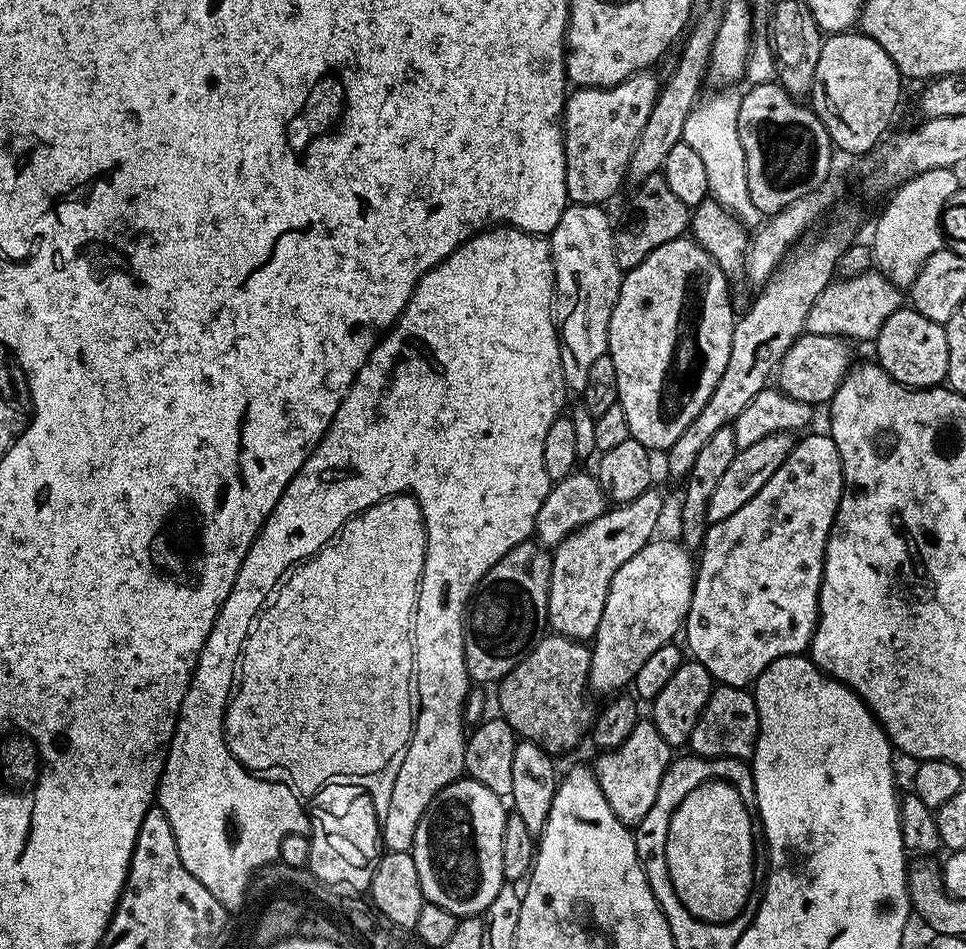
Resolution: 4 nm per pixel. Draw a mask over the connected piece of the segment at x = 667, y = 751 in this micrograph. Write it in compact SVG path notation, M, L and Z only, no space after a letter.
M644 718L634 726L630 738L626 738L622 746L597 755L594 763L596 780L600 783L606 802L610 802L610 810L614 810L616 817L624 824L638 825L642 818L646 818L646 814L650 814L650 806L654 806L654 798L658 798L658 786L674 759L672 752L673 745L668 744L662 734L658 734L651 719Z

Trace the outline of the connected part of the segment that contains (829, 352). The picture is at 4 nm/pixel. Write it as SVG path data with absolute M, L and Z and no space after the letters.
M805 332L786 350L778 365L778 387L790 398L813 406L827 405L834 398L838 386L853 367L852 352L841 337Z

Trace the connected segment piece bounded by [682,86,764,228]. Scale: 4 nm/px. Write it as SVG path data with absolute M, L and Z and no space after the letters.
M726 86L708 100L703 99L697 103L683 126L682 142L693 147L701 157L706 169L709 193L729 212L735 213L747 227L754 228L763 221L764 216L754 206L753 198L749 194L745 154L737 130L743 93L737 90L737 87Z

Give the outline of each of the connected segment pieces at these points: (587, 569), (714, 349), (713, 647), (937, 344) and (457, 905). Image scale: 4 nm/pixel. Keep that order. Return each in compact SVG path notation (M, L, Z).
M651 486L640 497L619 506L609 507L577 532L572 532L561 544L555 545L552 557L552 573L548 583L548 628L557 636L588 642L602 622L602 610L606 606L606 594L614 574L638 550L653 539L652 531L664 512L664 496L656 486Z
M691 238L671 240L666 242L666 246L658 246L658 250L654 250L654 254L650 254L650 258L646 258L638 266L629 268L623 273L618 302L614 306L614 314L610 314L607 355L611 356L614 362L614 374L618 382L616 398L622 406L622 410L626 410L626 422L630 422L630 437L649 450L655 450L655 448L666 450L670 446L674 446L674 442L678 442L678 438L682 438L682 430L686 430L686 426L690 426L690 422L694 422L694 418L698 418L702 406L706 406L710 394L714 394L714 386L718 386L718 378L722 378L722 374L726 370L726 362L730 362L734 315L732 316L732 300L728 297L728 284L730 284L729 277L725 276L718 266L718 262L714 262L714 258L710 258L708 251Z
M831 435L807 436L800 438L805 440L797 439L793 443L786 462L774 470L770 482L766 482L742 510L717 524L709 523L704 534L682 636L688 639L686 648L691 659L706 666L713 681L720 684L748 688L770 662L783 656L807 653L816 632L824 551L844 493L844 475L838 446Z
M905 306L899 308L886 322L882 322L882 330L876 335L874 341L879 367L885 368L899 384L905 384L908 388L935 388L946 381L946 334L944 325L938 322L930 322L922 314L918 314L915 308Z
M471 778L455 780L453 784L447 784L442 791L433 795L430 806L422 814L422 818L418 822L411 850L412 857L414 858L414 866L418 866L418 882L422 886L422 894L427 903L436 904L442 910L446 910L457 918L480 916L487 910L490 902L494 902L494 897L498 894L500 887L506 883L502 874L502 830L506 828L507 816L505 801L498 794L494 794L494 790L486 790L486 786L482 786L482 782Z

